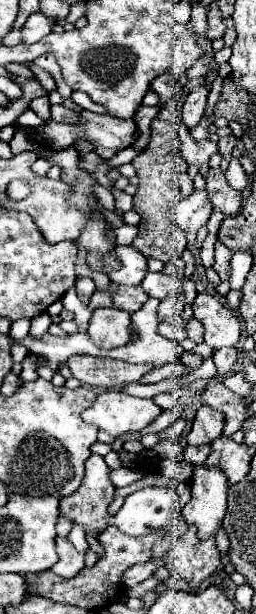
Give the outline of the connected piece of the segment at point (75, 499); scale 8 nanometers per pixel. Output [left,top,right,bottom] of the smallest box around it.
[60,455,116,537]

